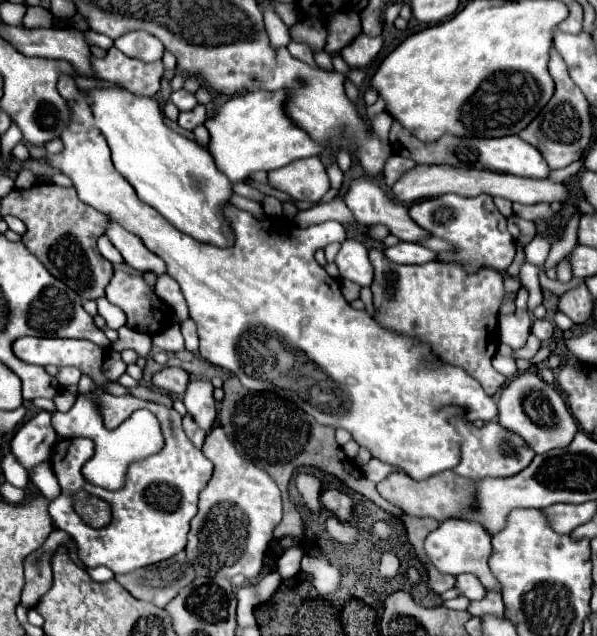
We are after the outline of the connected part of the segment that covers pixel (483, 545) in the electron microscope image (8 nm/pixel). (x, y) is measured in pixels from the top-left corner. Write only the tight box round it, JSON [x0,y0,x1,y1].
[425,520,501,590]

